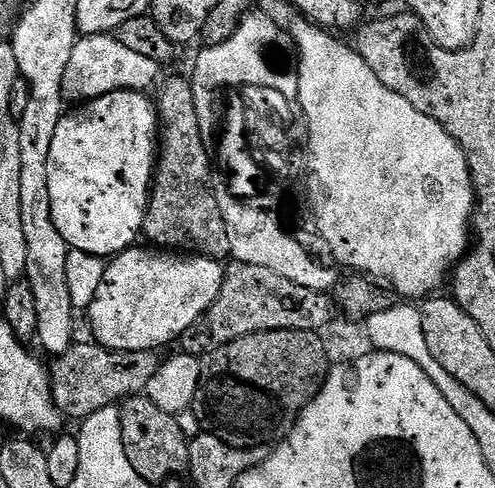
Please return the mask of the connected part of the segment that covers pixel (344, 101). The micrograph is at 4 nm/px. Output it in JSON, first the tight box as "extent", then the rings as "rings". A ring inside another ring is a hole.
{"extent":[291,21,477,300],"rings":[[[314,21],[299,22],[291,30],[295,37],[295,44],[299,54],[298,78],[300,91],[297,97],[298,103],[303,104],[303,114],[307,117],[307,134],[311,137],[311,158],[315,161],[315,171],[310,172],[309,178],[315,184],[315,198],[319,199],[319,222],[322,225],[322,237],[326,242],[326,249],[334,257],[334,261],[340,266],[352,266],[352,271],[366,276],[372,280],[378,280],[394,290],[398,295],[407,300],[423,300],[434,295],[435,290],[443,281],[448,281],[454,267],[462,262],[469,249],[469,231],[473,226],[473,215],[477,210],[477,193],[475,179],[471,172],[471,165],[467,162],[467,153],[463,145],[454,138],[446,128],[437,120],[425,116],[425,112],[417,112],[405,96],[393,92],[384,84],[377,72],[369,68],[366,60],[359,55],[354,45],[342,42],[330,29],[324,28]]]}

